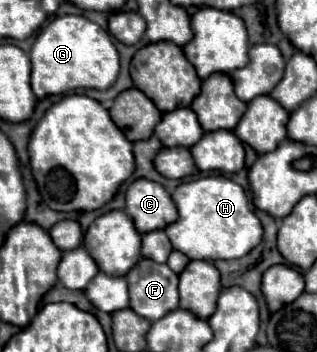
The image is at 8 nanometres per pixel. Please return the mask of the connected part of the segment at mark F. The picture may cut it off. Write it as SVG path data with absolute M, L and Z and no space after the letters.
M142 257L126 275L126 283L132 311L148 321L178 307L178 275L166 263Z

